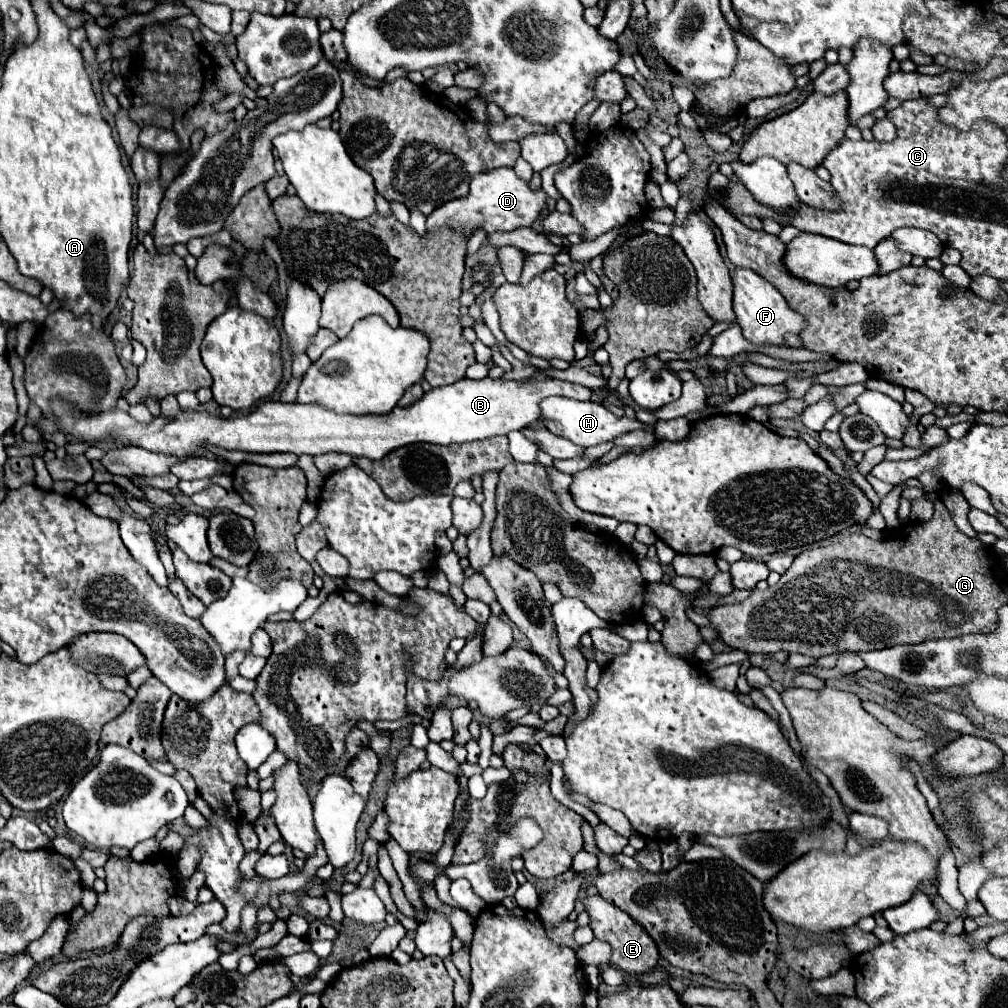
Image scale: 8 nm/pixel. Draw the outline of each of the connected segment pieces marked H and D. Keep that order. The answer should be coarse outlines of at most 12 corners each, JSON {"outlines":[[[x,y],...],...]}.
{"outlines":[[[552,395],[542,421],[582,447],[642,429],[604,405]],[[514,169],[476,175],[464,199],[436,207],[428,229],[530,227],[548,193]]]}

